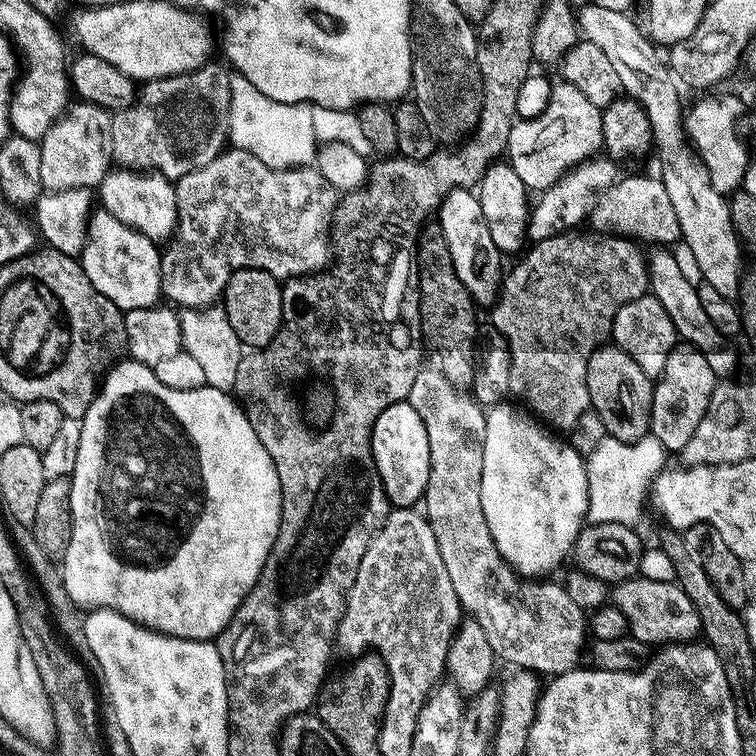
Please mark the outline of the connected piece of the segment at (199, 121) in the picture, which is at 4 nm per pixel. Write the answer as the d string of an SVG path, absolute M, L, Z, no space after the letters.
M209 62L202 65L200 68L196 68L192 72L183 72L177 76L171 76L170 78L158 78L157 80L147 81L147 83L137 91L132 103L129 104L128 107L111 113L112 125L110 126L110 130L106 133L111 159L121 168L161 172L166 179L173 182L181 180L186 174L190 174L190 170L201 168L210 162L214 162L214 158L225 151L226 145L229 143L228 111L230 110L230 88L228 86L228 77L229 73L227 71L223 72L215 62Z

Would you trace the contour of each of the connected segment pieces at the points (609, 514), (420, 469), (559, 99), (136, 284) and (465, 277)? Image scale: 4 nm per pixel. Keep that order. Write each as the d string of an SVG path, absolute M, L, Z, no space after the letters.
M607 435L593 452L586 456L582 467L586 470L587 519L591 523L605 524L613 520L619 524L632 524L639 518L640 484L647 485L653 478L648 468L665 467L660 460L656 460L656 456L644 456L644 448L656 448L656 444L652 444L652 435L646 435L632 444Z
M407 400L394 402L378 414L372 427L372 457L389 505L416 508L424 499L430 476L430 440L426 438L426 426L422 426L418 410L414 410Z
M553 83L546 110L531 118L517 119L513 124L508 138L506 162L529 190L549 188L577 164L593 159L603 149L600 113L601 109L573 84Z
M96 210L88 218L88 236L78 259L94 290L110 298L114 306L127 310L150 308L161 299L160 254L157 241L146 238L146 234L134 230L126 222L120 222L114 214Z
M472 188L450 190L440 203L438 223L440 233L446 238L446 246L450 246L450 258L454 262L454 270L471 294L473 305L495 304L502 283L502 268L500 272L502 253L494 246L494 238L490 238L486 218L482 218L479 195Z

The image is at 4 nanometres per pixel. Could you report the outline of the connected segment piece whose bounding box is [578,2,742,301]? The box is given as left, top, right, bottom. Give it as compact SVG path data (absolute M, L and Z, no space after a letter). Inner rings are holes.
M588 2L584 9L579 9L578 32L583 39L594 42L594 46L598 46L598 50L602 50L602 54L606 54L606 58L610 58L610 66L614 66L614 71L618 74L621 89L631 99L637 100L642 106L642 110L646 110L646 118L650 118L654 148L655 151L656 148L660 151L660 160L664 163L662 179L666 186L666 195L670 198L670 203L674 205L674 214L678 214L682 242L686 246L690 246L690 254L694 254L694 262L698 262L700 280L714 286L714 290L718 290L718 294L722 294L726 299L735 301L740 294L742 279L742 267L740 268L742 245L736 234L736 227L732 225L732 209L725 193L712 188L708 171L694 155L693 149L685 137L682 108L680 112L679 90L681 91L681 89L678 87L669 65L661 57L661 61L656 57L657 49L652 41L641 32L637 21L633 17L631 20L630 17L628 12L605 10L603 6L598 6L595 2Z

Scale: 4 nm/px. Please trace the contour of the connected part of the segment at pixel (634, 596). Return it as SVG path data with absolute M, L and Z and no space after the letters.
M642 575L621 580L611 589L611 603L625 616L627 631L633 640L645 646L665 645L667 642L688 642L701 635L701 623L694 602L675 582L654 582Z

